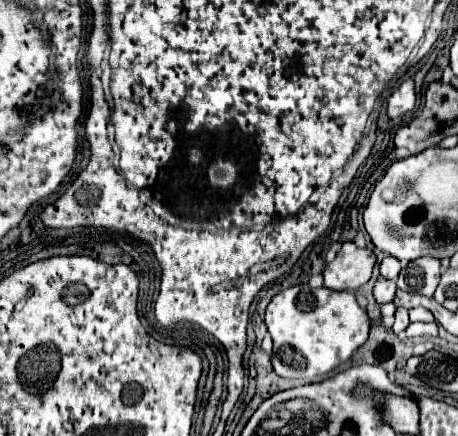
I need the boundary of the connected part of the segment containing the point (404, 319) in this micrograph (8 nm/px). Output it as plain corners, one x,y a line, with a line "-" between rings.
398,308
398,310
396,310
396,322
394,322
394,326
392,326
394,334
400,334
402,330
406,330
408,324
410,324
410,320
408,320
408,310
406,310
406,308

